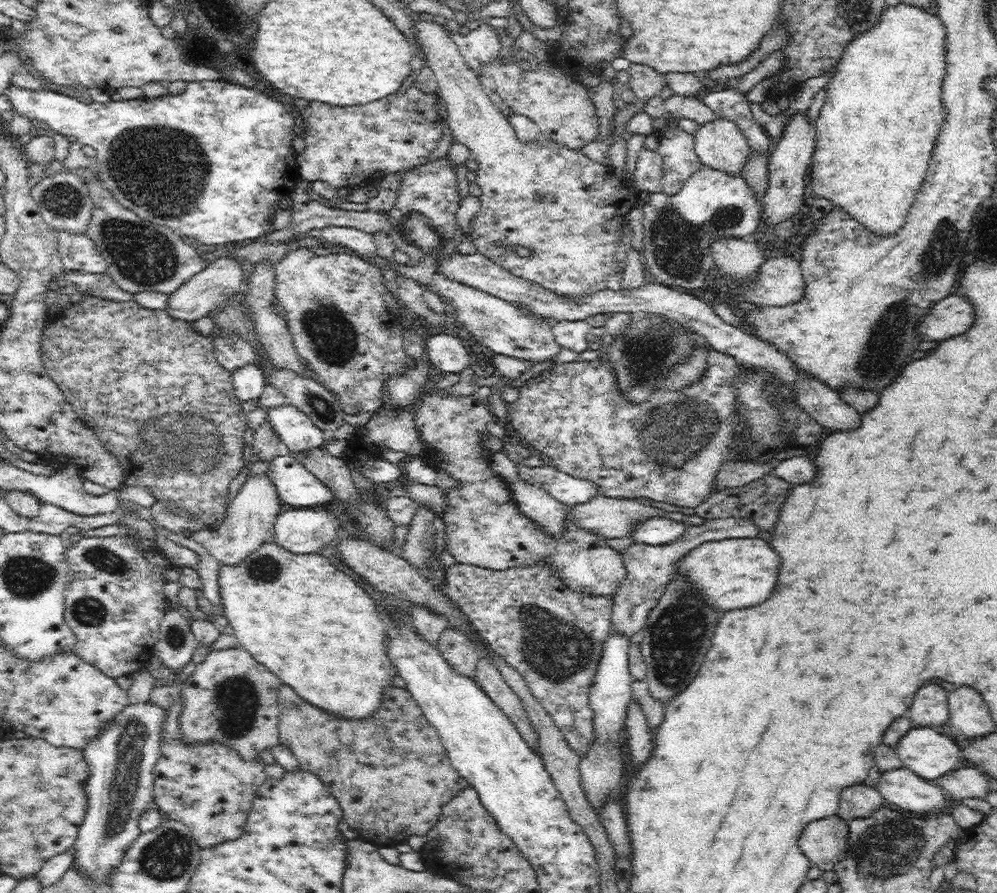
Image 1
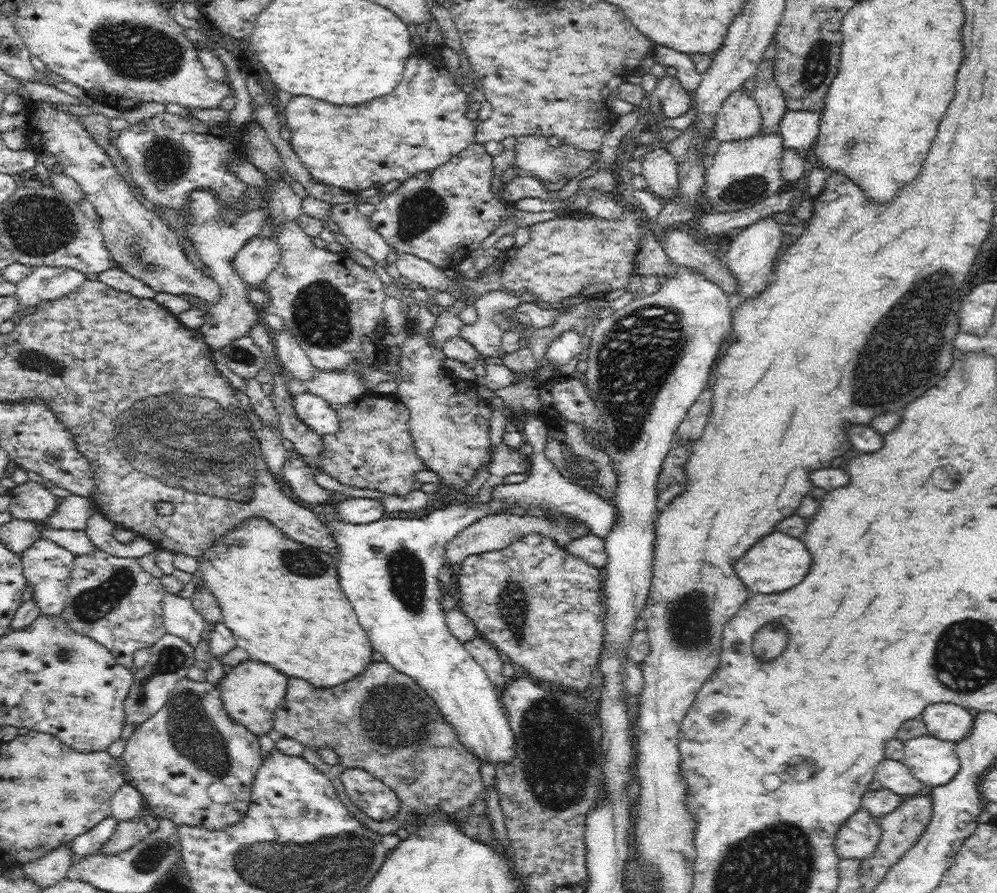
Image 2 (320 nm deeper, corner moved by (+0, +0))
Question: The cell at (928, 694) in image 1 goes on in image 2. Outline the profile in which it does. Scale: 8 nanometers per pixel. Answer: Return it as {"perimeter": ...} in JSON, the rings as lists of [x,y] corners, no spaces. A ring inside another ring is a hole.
{"perimeter":[[[954,703],[930,704],[922,712],[922,720],[930,735],[940,740],[958,741],[972,730],[974,713]]]}

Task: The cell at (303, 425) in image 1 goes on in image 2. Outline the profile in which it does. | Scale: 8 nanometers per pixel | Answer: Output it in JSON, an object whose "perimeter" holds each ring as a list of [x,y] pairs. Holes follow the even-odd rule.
{"perimeter":[[[301,392],[293,397],[293,401],[296,415],[314,432],[323,435],[336,432],[340,428],[338,413],[324,398]]]}

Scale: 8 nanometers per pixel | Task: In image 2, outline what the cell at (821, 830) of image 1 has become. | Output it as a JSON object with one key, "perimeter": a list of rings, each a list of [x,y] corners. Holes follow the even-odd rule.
{"perimeter":[[[862,806],[842,825],[834,842],[840,859],[864,859],[873,854],[882,837],[877,817]]]}

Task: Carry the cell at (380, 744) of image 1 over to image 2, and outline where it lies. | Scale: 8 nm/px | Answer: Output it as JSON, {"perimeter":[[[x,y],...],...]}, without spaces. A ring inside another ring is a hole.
{"perimeter":[[[372,661],[364,672],[332,688],[317,688],[306,679],[289,677],[285,700],[276,709],[273,718],[273,729],[280,732],[283,737],[296,739],[302,743],[304,746],[302,756],[332,782],[340,801],[350,813],[365,827],[380,836],[395,834],[397,830],[404,828],[406,823],[416,824],[416,827],[419,827],[432,811],[446,813],[450,819],[454,819],[484,792],[480,775],[482,761],[460,742],[456,731],[446,721],[432,696],[428,696],[412,677],[396,670],[386,661]],[[326,746],[338,754],[337,764],[329,765],[320,759],[318,748]],[[348,768],[364,769],[397,794],[400,806],[394,820],[374,820],[361,812],[362,810],[350,800],[340,779],[342,770]],[[412,812],[417,812],[416,821]]]}

